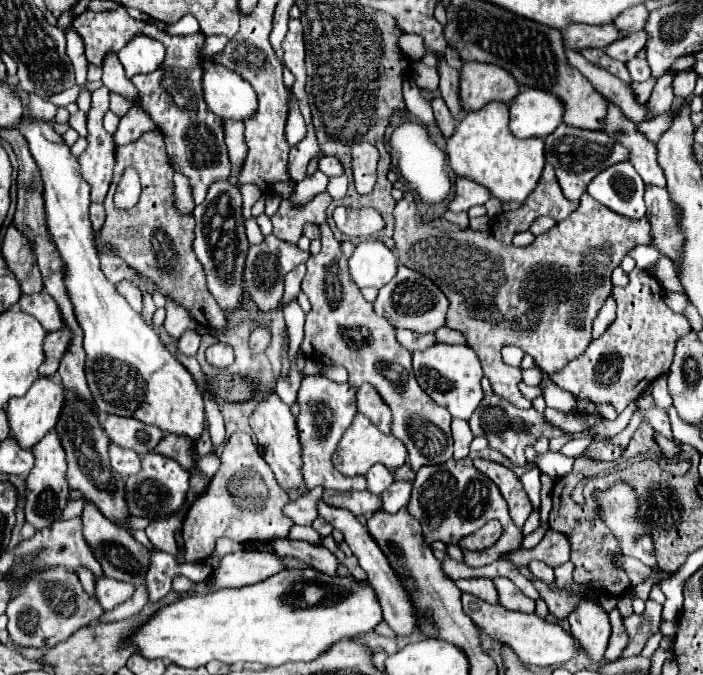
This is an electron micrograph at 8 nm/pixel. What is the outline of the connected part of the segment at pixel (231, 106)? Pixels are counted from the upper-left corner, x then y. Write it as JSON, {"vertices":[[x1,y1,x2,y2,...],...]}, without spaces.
{"vertices":[[214,35,214,37,206,37,204,45,200,47,200,57,202,57,202,89,204,89,204,101,208,105,208,109,212,113,216,113,218,117,224,119,236,119,236,121,244,121,246,117,252,117,252,113,256,111,256,93,252,89,252,85,248,81,244,81,242,77,238,77,238,73,226,69,226,67,212,67,210,57,220,53,226,47,228,39]]}

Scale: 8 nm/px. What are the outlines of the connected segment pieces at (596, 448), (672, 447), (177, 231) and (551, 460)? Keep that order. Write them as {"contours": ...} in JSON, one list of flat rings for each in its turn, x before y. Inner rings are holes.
{"contours":[[[594,441,588,447,588,451,590,451,590,459,598,459,598,461,614,461,622,455,622,449,606,445,604,441]],[[656,433,656,441,658,441,658,445,662,447,662,453,664,453,666,457,672,457,672,455,678,453,678,443,676,443,676,441,670,441,670,439,666,439,666,437,662,437,662,435,658,435,658,433]],[[160,131,144,133,138,141,118,147,114,179,104,199,106,223,102,227,102,233,96,237,96,247,98,253,108,247,110,251,116,251,118,257,122,257,130,267,152,279,166,297,186,309,196,323,224,331,224,315,220,313,220,307,216,305,216,301,212,301,212,295,206,289,204,269,200,269,200,261,196,261,192,248,194,217,180,217,180,213,172,209,172,175,174,171,168,165,168,157,164,153,164,137,160,137],[126,167,134,167,140,173,142,201,138,201,138,205,130,211,118,211,112,205,112,195]],[[552,451,538,453,534,461,540,467,540,471,542,473,548,473,552,479,558,479,558,477,568,475,572,471,572,463,574,463,574,459,564,457,562,453,552,453]]]}

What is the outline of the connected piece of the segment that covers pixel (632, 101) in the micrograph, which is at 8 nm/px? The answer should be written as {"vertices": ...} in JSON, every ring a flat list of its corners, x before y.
{"vertices":[[566,51,566,55,568,55,570,65,576,67,606,101,618,105,624,111,624,115,628,115,632,121,636,121,636,123,644,121,646,105,636,103,636,97,634,97,630,85,624,85,618,77,612,77,606,69,600,69,600,67,588,63,580,53]]}

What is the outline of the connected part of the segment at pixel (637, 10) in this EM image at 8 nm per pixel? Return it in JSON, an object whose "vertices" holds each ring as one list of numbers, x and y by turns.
{"vertices":[[636,5,632,9,624,9,624,13,620,13,620,17,616,17,614,27,622,35,630,35,636,31,642,31,646,19,648,19,648,11,644,9,644,5]]}

